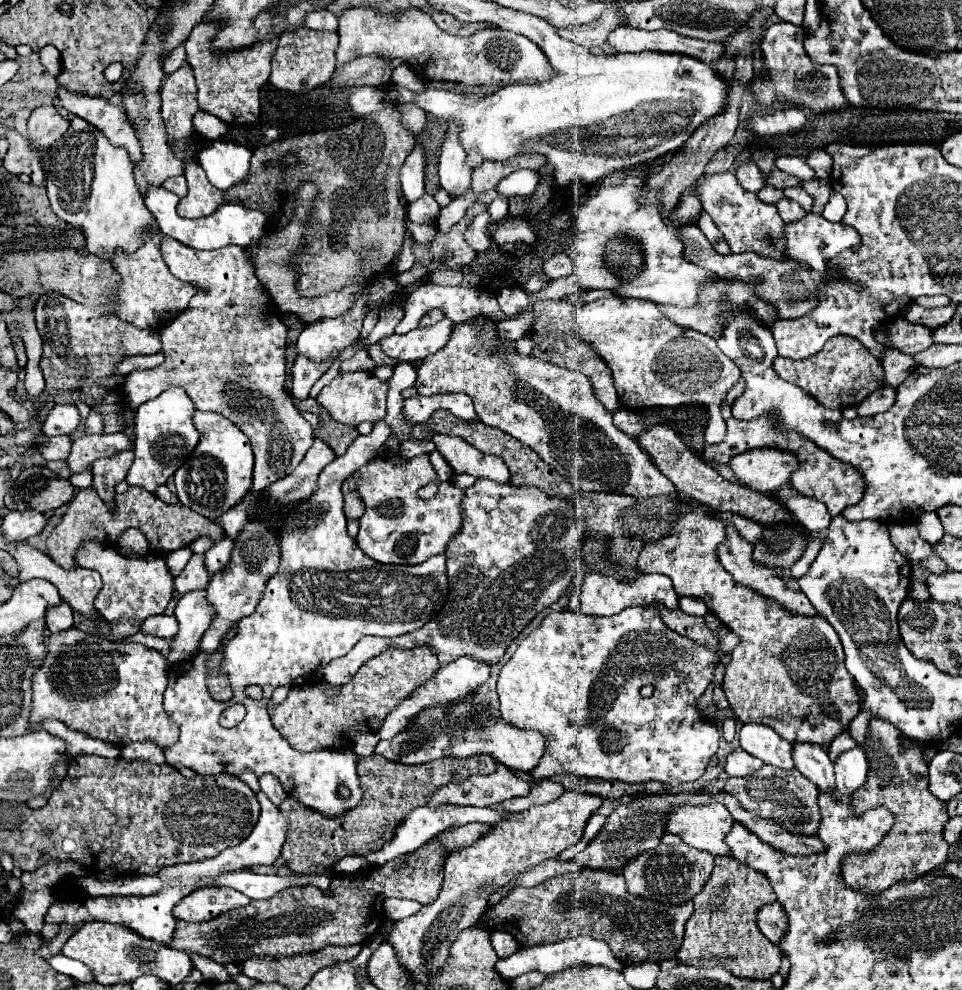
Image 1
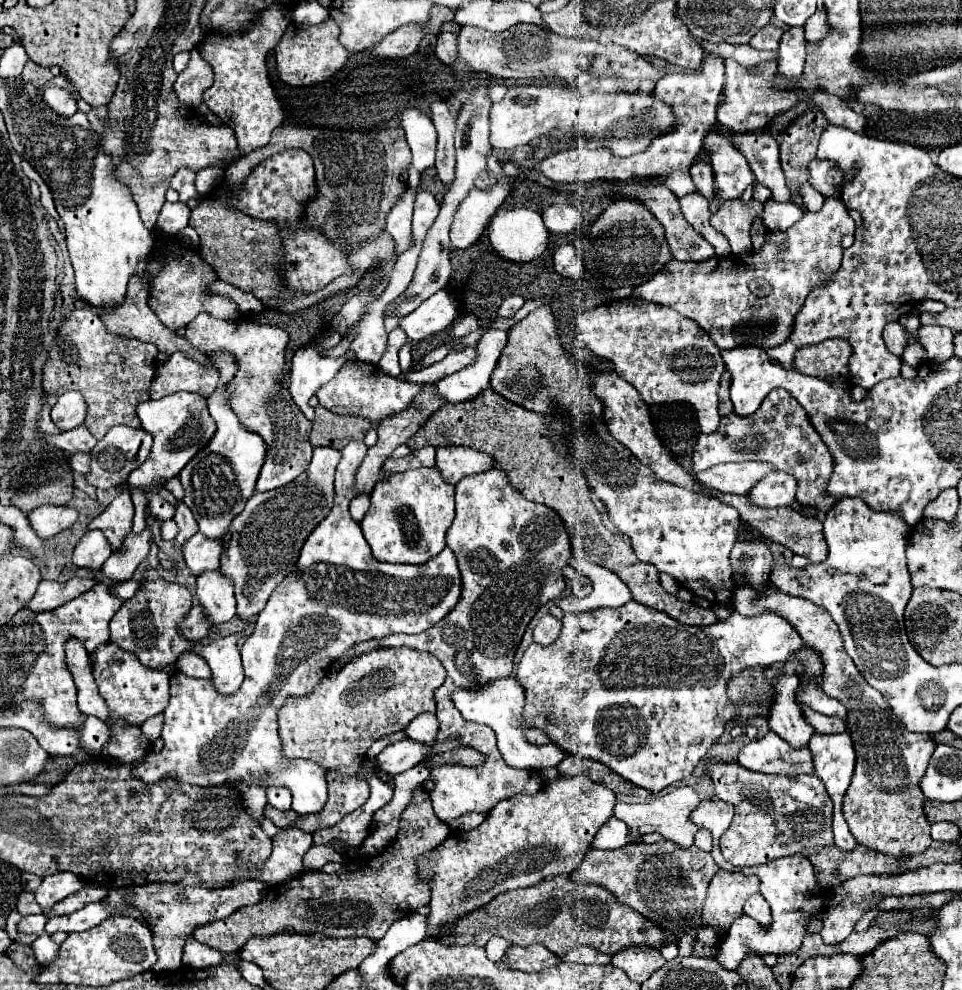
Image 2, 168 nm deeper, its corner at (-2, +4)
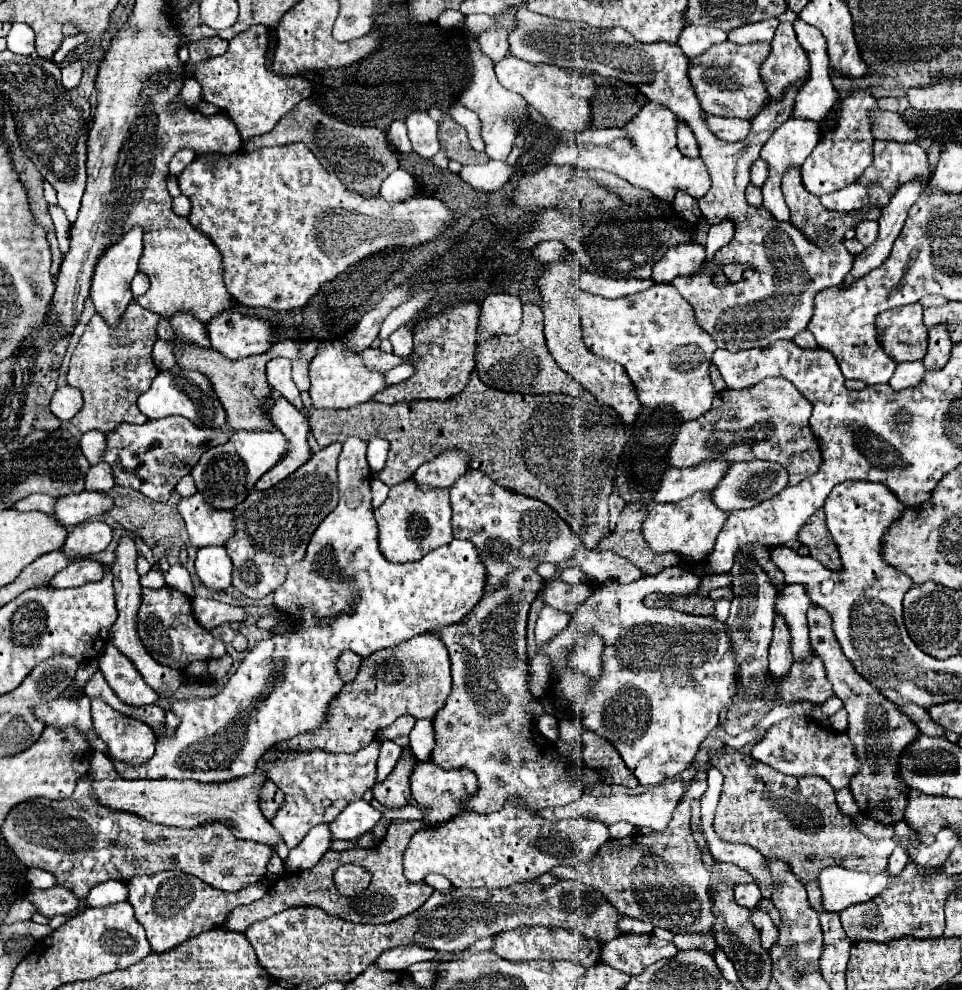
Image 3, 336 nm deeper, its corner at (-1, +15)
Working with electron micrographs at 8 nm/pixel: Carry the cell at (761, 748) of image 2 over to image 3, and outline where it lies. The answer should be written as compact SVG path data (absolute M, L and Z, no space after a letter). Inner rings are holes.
M803 716L781 720L779 724L773 724L761 742L753 746L751 756L777 772L789 774L789 776L821 776L825 778L835 790L849 788L851 774L859 770L859 758L855 756L855 746L851 744L847 734L833 732L829 728L823 728L817 724L817 720L809 720Z

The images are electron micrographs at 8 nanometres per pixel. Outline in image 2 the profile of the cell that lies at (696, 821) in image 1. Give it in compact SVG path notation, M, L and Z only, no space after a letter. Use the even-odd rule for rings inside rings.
M678 787L662 797L654 797L646 803L618 803L614 807L614 815L622 819L630 829L640 833L660 833L664 839L670 839L682 847L690 847L694 843L694 835L698 831L696 823L690 821L690 813L700 805L700 799L692 787Z

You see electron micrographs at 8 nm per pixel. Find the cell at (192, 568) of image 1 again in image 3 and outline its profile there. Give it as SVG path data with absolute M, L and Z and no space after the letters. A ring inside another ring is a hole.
M195 492L189 498L181 498L177 504L179 514L185 520L189 532L189 544L203 546L223 546L231 532L235 532L235 510L219 510L205 504L201 492Z

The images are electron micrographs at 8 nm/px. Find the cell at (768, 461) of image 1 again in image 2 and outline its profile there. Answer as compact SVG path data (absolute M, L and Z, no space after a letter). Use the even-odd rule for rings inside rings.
M728 463L696 473L696 481L722 493L740 495L756 487L756 483L760 483L760 479L764 479L772 469L772 463Z

